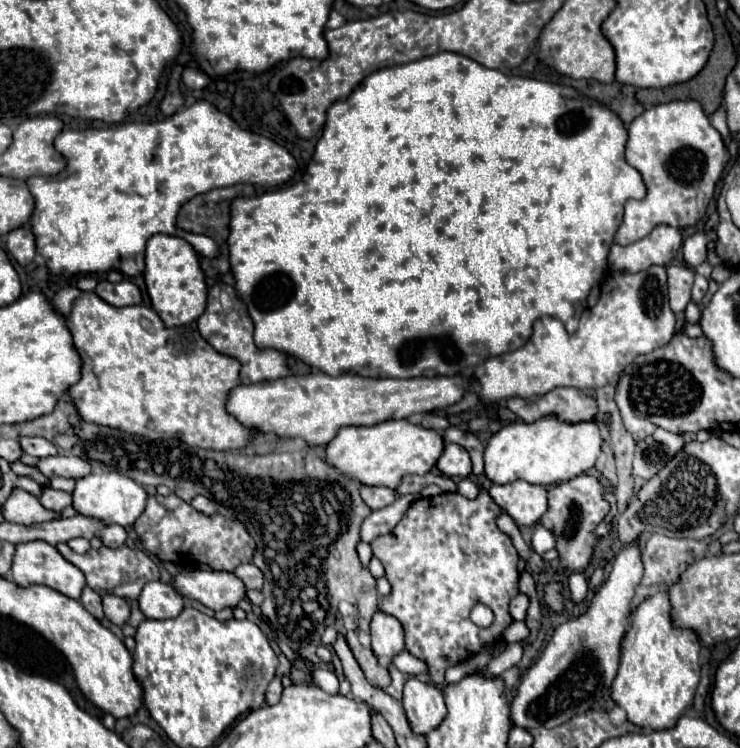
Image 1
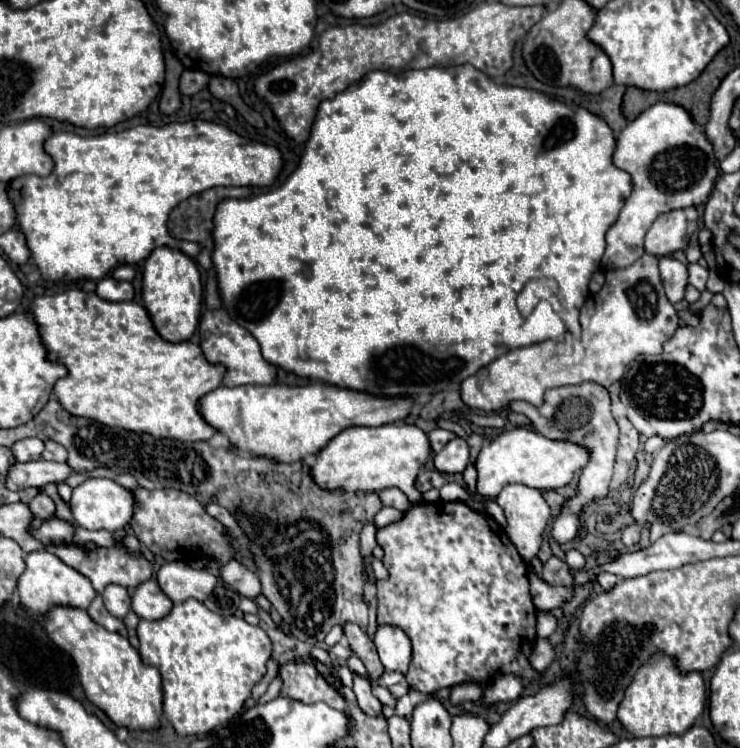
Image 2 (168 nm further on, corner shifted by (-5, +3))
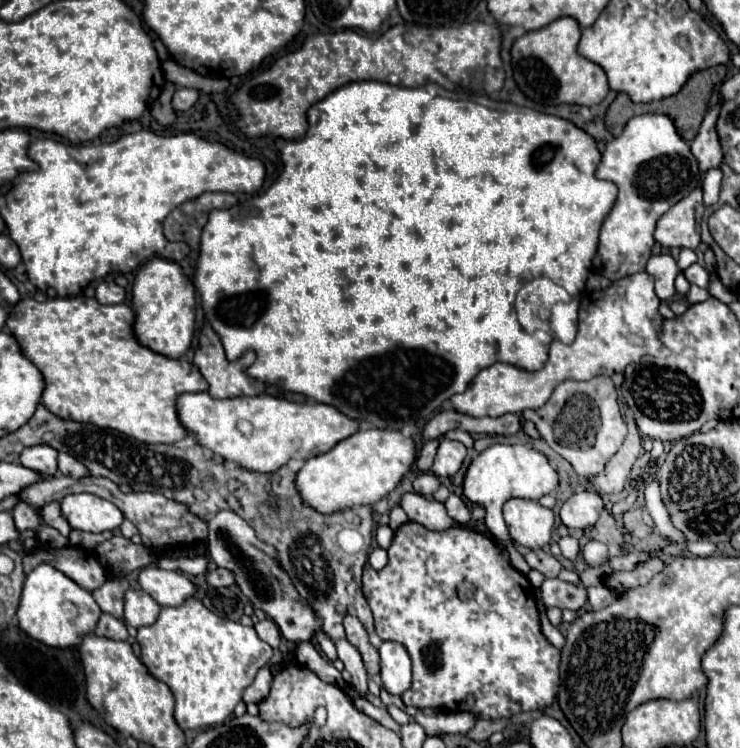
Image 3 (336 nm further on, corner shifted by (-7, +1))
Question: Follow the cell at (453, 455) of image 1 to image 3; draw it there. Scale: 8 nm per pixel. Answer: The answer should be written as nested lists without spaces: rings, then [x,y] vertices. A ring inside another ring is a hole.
[[[441,438],[431,472],[435,476],[439,476],[439,478],[453,476],[461,468],[465,454],[467,454],[467,448],[461,442],[453,442],[453,440]]]

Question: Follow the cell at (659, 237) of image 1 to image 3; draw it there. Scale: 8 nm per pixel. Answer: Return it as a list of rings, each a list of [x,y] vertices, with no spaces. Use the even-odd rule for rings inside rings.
[[[695,188],[689,196],[679,200],[657,222],[655,240],[667,248],[691,248],[701,242],[700,221],[705,211],[701,188]]]

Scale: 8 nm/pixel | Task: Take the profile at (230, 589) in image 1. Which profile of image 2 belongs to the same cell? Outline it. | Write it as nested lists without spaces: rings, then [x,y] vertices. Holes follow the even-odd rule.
[[[167,562],[157,570],[155,580],[161,590],[177,604],[189,598],[205,602],[217,586],[217,576],[205,568],[191,568],[185,562]]]

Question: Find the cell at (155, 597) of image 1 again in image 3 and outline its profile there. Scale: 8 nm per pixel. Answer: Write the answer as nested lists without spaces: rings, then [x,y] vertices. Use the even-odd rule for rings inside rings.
[[[127,590],[123,602],[125,602],[123,620],[133,628],[151,626],[161,610],[161,606],[143,590]]]

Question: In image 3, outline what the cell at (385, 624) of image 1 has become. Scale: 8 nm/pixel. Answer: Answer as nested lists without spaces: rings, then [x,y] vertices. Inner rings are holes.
[[[383,642],[379,654],[383,688],[393,696],[405,694],[411,688],[411,658],[407,650],[397,642]]]

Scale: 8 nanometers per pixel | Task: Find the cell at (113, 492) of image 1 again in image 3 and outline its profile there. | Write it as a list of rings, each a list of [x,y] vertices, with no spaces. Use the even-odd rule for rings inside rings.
[[[69,494],[61,502],[61,514],[73,530],[105,532],[115,530],[123,522],[123,512],[109,500],[93,494]]]

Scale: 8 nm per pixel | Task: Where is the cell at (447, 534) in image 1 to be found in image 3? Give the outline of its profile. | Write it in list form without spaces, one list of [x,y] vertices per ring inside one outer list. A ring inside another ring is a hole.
[[[407,522],[403,524],[393,538],[393,544],[389,548],[389,564],[383,570],[375,570],[366,564],[362,574],[363,596],[367,598],[373,618],[375,618],[375,630],[381,640],[391,640],[399,642],[405,646],[405,650],[411,656],[413,664],[413,686],[409,692],[405,692],[401,698],[405,706],[413,706],[419,710],[425,708],[443,708],[443,712],[471,712],[477,718],[485,720],[497,720],[497,718],[511,718],[513,714],[519,712],[531,712],[531,710],[545,710],[557,696],[559,690],[559,650],[543,636],[541,626],[539,626],[539,610],[535,604],[535,590],[527,576],[517,572],[509,564],[509,554],[501,552],[497,542],[487,538],[481,532],[463,528],[463,526],[453,526],[445,532],[433,532],[427,530],[425,526],[417,522]]]

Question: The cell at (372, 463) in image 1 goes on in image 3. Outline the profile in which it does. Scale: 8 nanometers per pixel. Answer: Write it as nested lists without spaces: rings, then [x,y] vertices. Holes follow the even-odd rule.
[[[404,425],[401,430],[365,427],[341,440],[329,452],[305,460],[295,478],[299,496],[307,502],[307,506],[319,510],[321,514],[333,514],[385,498],[415,462],[415,444],[411,440],[413,427],[415,433],[415,425]]]

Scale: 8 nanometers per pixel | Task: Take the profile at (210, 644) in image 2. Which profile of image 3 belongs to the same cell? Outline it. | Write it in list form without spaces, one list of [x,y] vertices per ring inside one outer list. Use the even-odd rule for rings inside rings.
[[[187,598],[177,608],[161,608],[155,624],[139,628],[137,642],[141,646],[141,662],[147,666],[149,674],[171,688],[175,696],[175,720],[183,730],[223,724],[223,720],[233,714],[233,708],[241,700],[243,690],[253,682],[257,670],[263,668],[273,656],[273,648],[257,636],[255,628],[219,618],[197,598]]]

